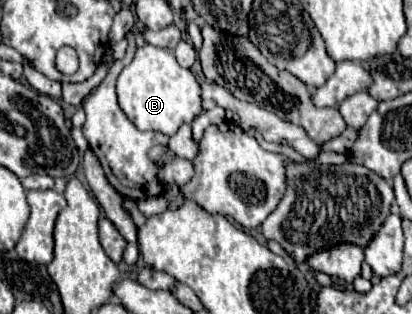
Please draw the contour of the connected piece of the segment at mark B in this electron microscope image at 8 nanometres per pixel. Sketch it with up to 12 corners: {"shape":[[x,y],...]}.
{"shape":[[144,44],[118,76],[138,130],[172,136],[202,112],[200,84]]}

